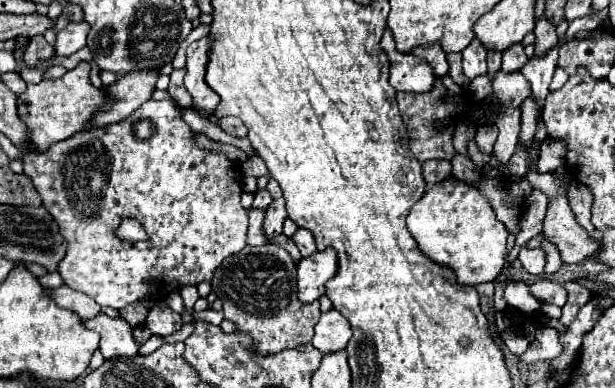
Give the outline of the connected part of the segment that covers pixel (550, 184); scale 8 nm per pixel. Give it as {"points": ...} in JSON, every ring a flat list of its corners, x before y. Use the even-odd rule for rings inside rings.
{"points":[[530,168,530,172,526,174,526,178,530,180,532,188,540,188,546,196,548,196,548,212,544,218,544,236,560,250,562,262,566,264,574,264,574,262,584,262,590,256,594,256,598,252,598,242,590,238,590,234,576,222,570,206,568,206,568,186,570,186,570,176,558,178,554,172,546,172,546,174,538,174,536,168]]}

